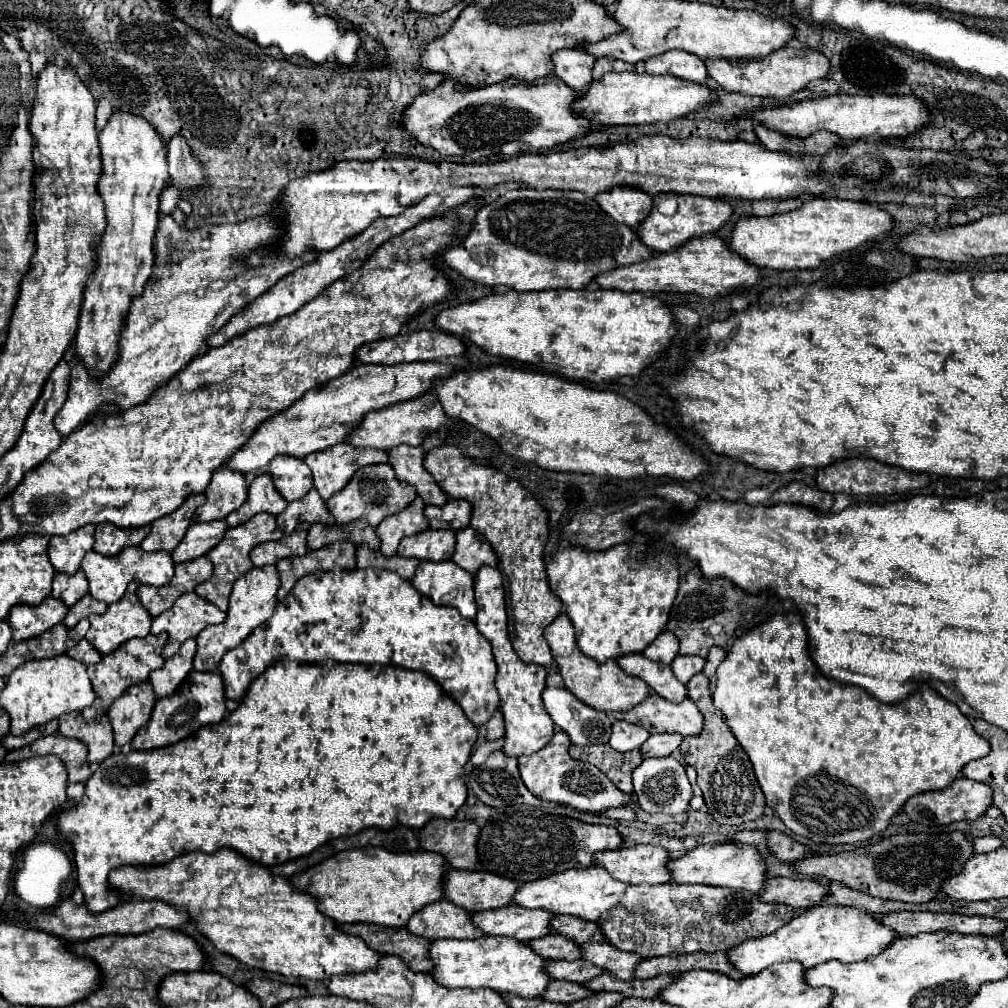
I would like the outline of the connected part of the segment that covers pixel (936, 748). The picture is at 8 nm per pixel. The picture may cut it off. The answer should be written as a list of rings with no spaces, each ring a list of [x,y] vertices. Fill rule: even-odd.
[[[774,614],[770,616],[766,622],[758,624],[756,628],[744,632],[740,638],[736,638],[736,642],[732,644],[730,652],[726,654],[726,658],[720,662],[718,666],[718,684],[714,690],[714,706],[718,710],[724,712],[724,718],[730,726],[730,730],[734,732],[734,736],[738,738],[740,746],[746,750],[754,772],[756,772],[756,780],[766,796],[766,804],[770,808],[774,808],[774,812],[778,814],[778,818],[798,836],[804,836],[812,842],[824,842],[824,844],[854,844],[854,842],[864,842],[880,832],[884,832],[890,824],[890,818],[900,812],[900,808],[904,806],[906,798],[926,792],[926,790],[942,790],[948,788],[956,776],[960,774],[960,770],[964,768],[964,764],[968,764],[970,760],[978,760],[982,756],[986,756],[990,752],[990,744],[976,734],[976,730],[972,728],[970,720],[958,710],[956,704],[944,700],[936,690],[932,690],[926,682],[918,684],[918,688],[904,700],[898,704],[884,704],[880,700],[876,700],[874,696],[870,696],[866,690],[862,690],[860,686],[854,684],[842,684],[836,680],[826,678],[818,666],[812,662],[810,654],[808,654],[808,642],[806,642],[806,628],[804,628],[804,620],[802,618],[790,618],[786,614]]]

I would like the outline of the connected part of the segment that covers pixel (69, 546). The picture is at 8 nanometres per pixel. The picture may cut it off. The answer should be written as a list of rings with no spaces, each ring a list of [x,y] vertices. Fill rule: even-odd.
[[[86,524],[66,536],[52,536],[48,544],[48,558],[56,572],[74,574],[80,568],[80,562],[94,544],[94,524]]]

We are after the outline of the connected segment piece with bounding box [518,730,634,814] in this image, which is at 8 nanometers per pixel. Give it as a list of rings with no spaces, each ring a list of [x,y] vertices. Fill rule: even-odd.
[[[562,730],[554,734],[554,738],[550,740],[548,746],[544,746],[542,750],[530,754],[530,756],[520,756],[518,758],[518,768],[522,774],[522,782],[526,784],[526,788],[542,798],[542,800],[550,800],[550,802],[560,802],[566,806],[572,806],[580,812],[604,812],[608,808],[624,808],[632,802],[632,794],[620,792],[610,778],[606,778],[596,766],[592,766],[590,762],[578,762],[574,760],[568,750],[570,750],[572,742],[570,736],[564,734]]]

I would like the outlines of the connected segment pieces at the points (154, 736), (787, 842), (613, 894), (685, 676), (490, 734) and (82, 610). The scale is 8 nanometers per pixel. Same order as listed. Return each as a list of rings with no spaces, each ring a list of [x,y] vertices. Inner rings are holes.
[[[190,672],[190,676],[178,686],[172,696],[156,700],[150,722],[138,730],[130,744],[134,750],[154,750],[162,746],[172,746],[194,734],[198,728],[220,722],[226,714],[224,702],[224,682],[218,672]]]
[[[768,832],[766,836],[766,846],[768,850],[782,862],[794,862],[794,860],[800,860],[804,856],[810,856],[808,854],[808,848],[804,844],[798,844],[794,842],[792,838],[788,838],[786,834],[782,832]]]
[[[588,866],[584,870],[564,870],[534,882],[526,882],[518,886],[518,892],[512,898],[512,904],[522,908],[540,908],[550,914],[570,914],[578,916],[582,920],[598,920],[600,916],[608,914],[612,906],[616,906],[626,892],[626,884],[614,880],[604,868],[600,866]]]
[[[676,656],[672,662],[672,670],[682,684],[688,684],[688,680],[694,674],[702,672],[702,668],[704,668],[704,658],[698,656]]]
[[[496,710],[486,722],[486,740],[498,740],[504,736],[504,719],[502,712]]]
[[[86,594],[86,596],[82,596],[74,606],[68,608],[68,614],[66,614],[66,618],[64,618],[64,624],[66,624],[68,628],[72,628],[80,618],[88,618],[88,616],[92,616],[92,614],[102,614],[102,612],[106,612],[106,606],[108,606],[108,604],[98,602],[96,598],[92,598],[90,594]]]

